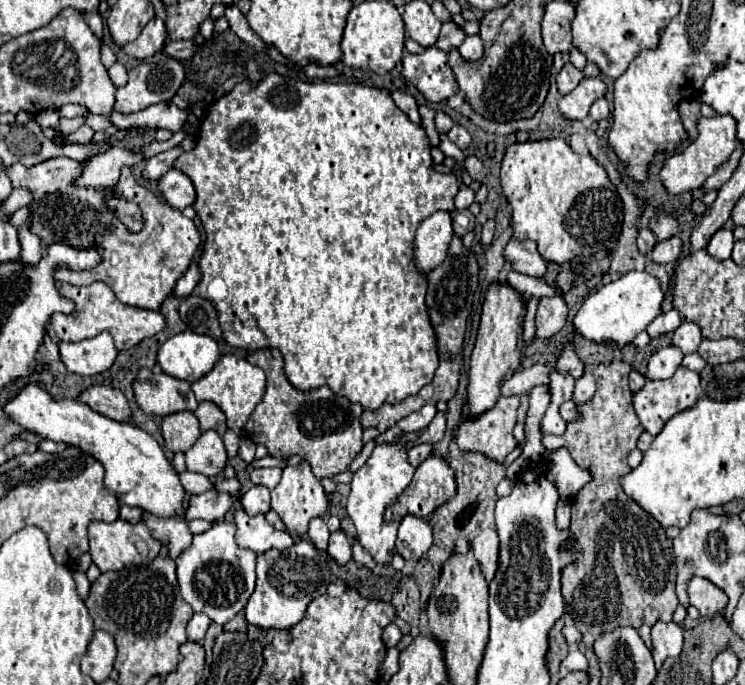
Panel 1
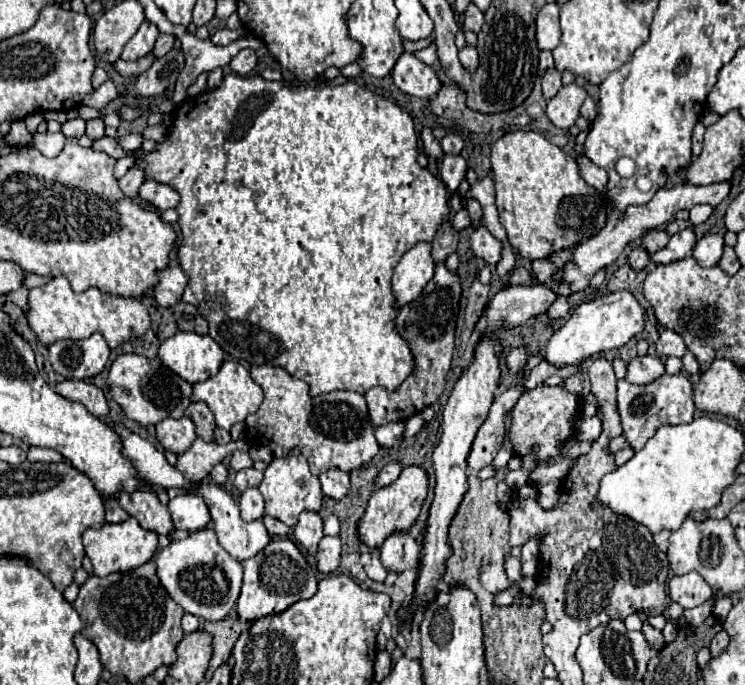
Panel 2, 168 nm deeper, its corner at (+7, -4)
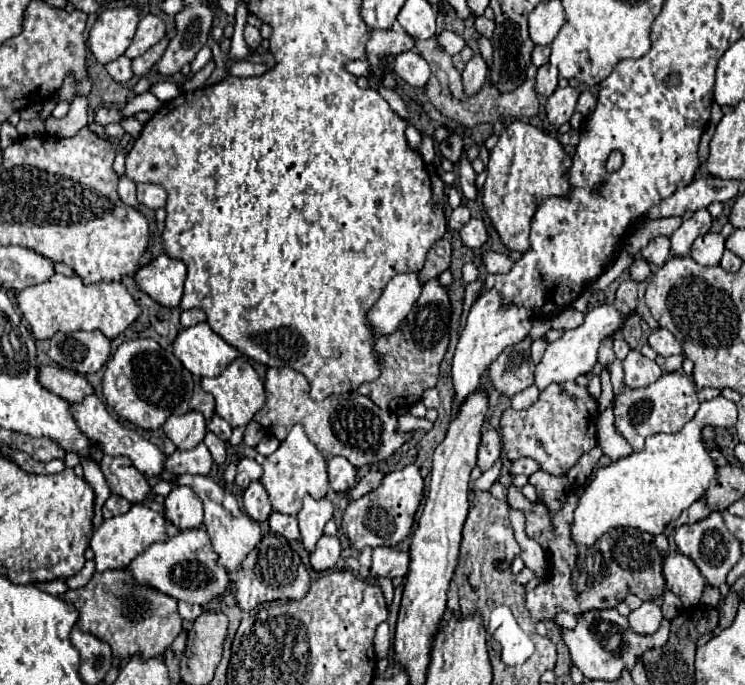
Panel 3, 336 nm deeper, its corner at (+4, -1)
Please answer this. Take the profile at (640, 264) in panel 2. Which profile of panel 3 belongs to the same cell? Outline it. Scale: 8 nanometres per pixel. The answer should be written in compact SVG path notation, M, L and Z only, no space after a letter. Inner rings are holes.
M639 257L639 259L635 259L635 261L631 263L629 271L631 271L631 279L635 279L635 281L645 281L645 279L651 275L651 265L649 265L643 257Z

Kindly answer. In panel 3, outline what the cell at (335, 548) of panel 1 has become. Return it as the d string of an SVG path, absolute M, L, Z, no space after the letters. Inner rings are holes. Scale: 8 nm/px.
M323 535L315 545L315 551L311 553L311 567L315 571L327 571L335 567L335 563L339 561L339 555L341 555L339 539Z

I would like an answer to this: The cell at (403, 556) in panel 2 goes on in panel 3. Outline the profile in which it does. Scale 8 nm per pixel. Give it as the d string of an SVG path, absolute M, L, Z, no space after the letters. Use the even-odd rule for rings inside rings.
M377 547L373 551L373 565L371 565L371 573L373 577L377 575L385 575L385 577L405 577L409 571L409 553L401 551L397 547Z

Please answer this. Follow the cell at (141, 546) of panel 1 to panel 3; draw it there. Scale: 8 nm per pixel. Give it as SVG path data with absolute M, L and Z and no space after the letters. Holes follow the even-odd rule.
M133 505L129 509L129 513L119 515L119 517L111 517L107 521L103 521L103 525L99 529L95 529L93 537L91 537L91 549L95 553L95 563L97 563L97 571L107 571L107 569L125 569L135 557L139 557L151 543L157 541L165 541L167 533L165 533L165 519L157 513L151 511L145 505Z

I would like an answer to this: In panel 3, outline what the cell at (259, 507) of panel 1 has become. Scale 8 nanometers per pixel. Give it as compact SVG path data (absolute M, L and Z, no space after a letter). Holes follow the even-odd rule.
M255 481L251 483L245 493L243 493L243 507L245 507L245 513L253 519L253 521L267 521L267 517L271 515L271 501L269 501L269 495L265 491L265 487Z

